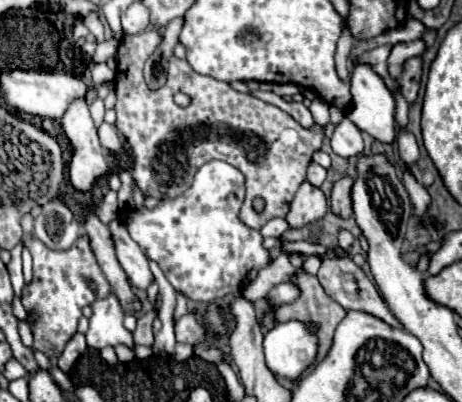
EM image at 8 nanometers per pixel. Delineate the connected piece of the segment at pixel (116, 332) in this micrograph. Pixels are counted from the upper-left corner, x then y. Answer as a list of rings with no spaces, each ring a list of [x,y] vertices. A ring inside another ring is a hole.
[[[115,293],[105,299],[95,299],[91,303],[93,315],[89,317],[89,331],[85,333],[87,345],[93,349],[103,349],[107,345],[129,345],[133,347],[133,333],[123,327],[123,311]]]

